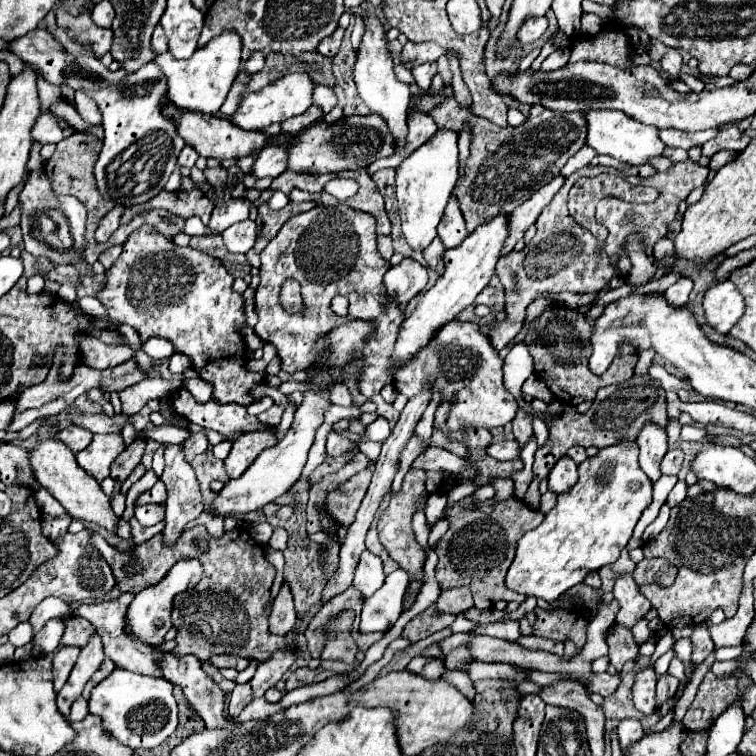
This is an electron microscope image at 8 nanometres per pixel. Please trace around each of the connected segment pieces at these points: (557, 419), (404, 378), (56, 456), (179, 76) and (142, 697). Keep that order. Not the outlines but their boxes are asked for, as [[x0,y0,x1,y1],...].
[[525,376,667,510],[393,320,519,432],[31,418,119,536],[155,30,241,114],[89,668,177,750]]

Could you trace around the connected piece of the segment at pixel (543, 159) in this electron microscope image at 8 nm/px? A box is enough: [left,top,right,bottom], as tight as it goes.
[453,104,587,232]

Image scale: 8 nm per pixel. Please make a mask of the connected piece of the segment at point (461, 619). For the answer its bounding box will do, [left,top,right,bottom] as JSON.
[450,613,479,632]

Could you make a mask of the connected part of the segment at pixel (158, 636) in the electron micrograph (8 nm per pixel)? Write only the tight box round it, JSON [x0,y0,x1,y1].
[125,558,203,644]

